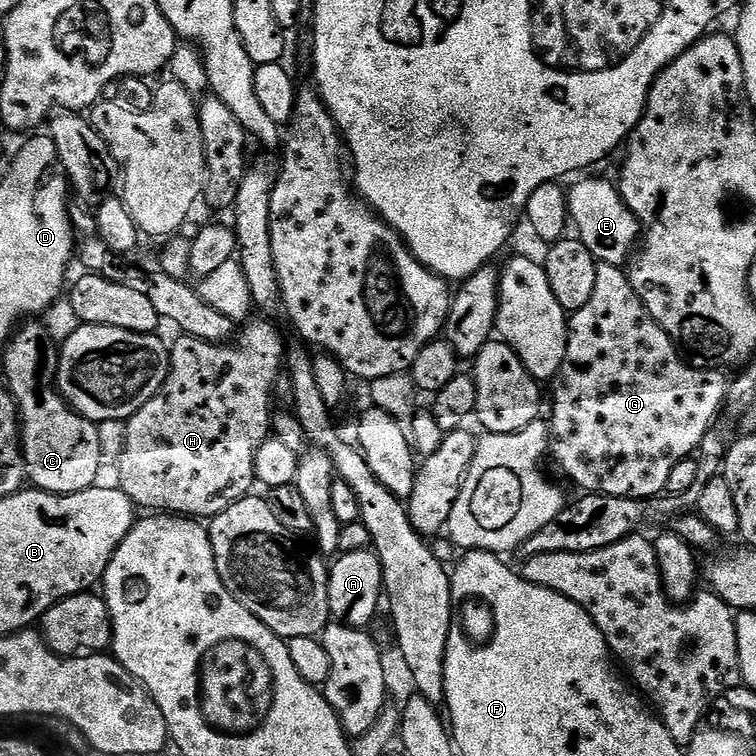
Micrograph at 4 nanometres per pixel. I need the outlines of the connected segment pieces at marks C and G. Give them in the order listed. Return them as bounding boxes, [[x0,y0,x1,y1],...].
[[2,322,106,494],[550,263,730,500]]

